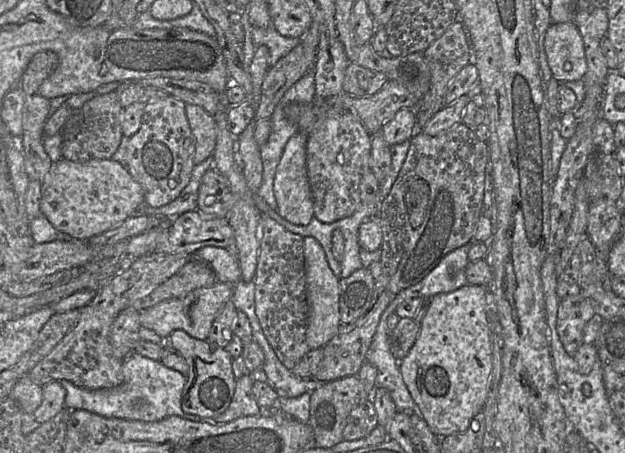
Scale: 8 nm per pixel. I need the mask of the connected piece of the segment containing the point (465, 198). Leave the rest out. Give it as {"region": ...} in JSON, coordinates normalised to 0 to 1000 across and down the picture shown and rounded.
{"region":[[[741,267],[698,300],[674,289],[664,291],[656,309],[656,327],[645,366],[624,424],[611,444],[605,472],[598,475],[613,512],[608,574],[611,603],[600,623],[594,671],[573,704],[557,715],[546,715],[533,748],[517,766],[517,790],[501,821],[499,837],[526,843],[570,828],[586,795],[586,781],[610,698],[624,667],[643,640],[682,611],[717,558],[757,530],[771,468],[776,375],[781,360],[779,313],[768,309],[760,285],[747,278]]]}

